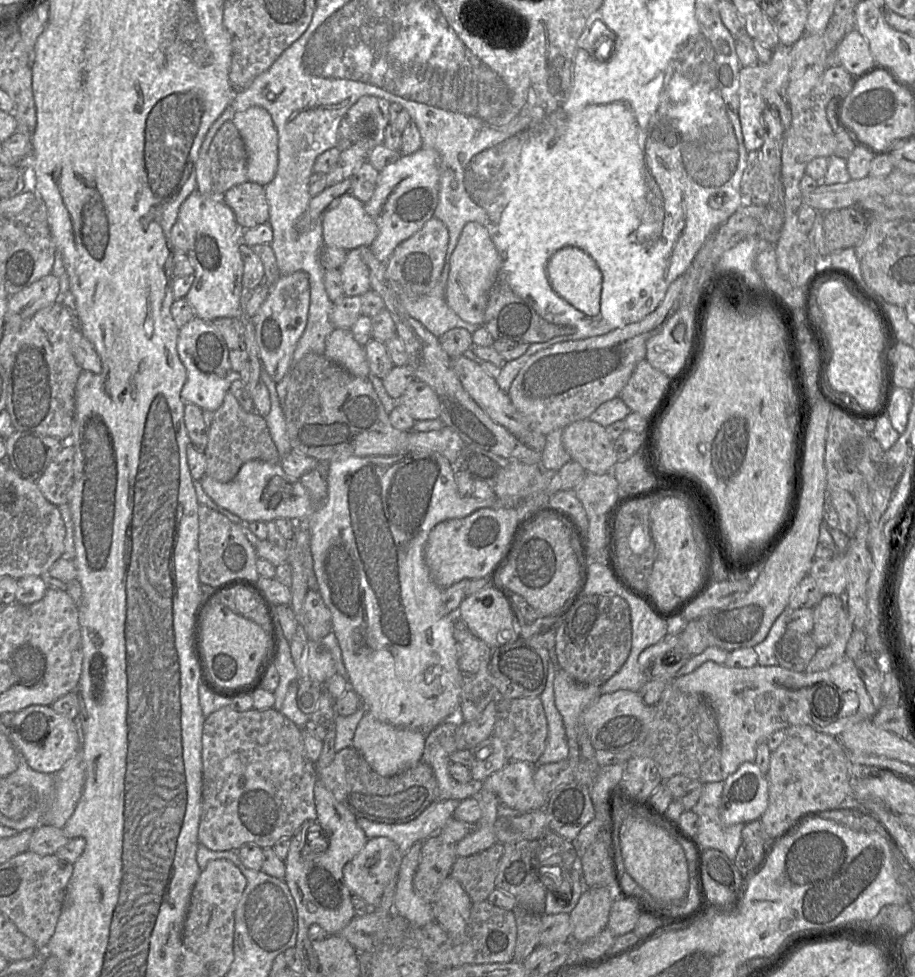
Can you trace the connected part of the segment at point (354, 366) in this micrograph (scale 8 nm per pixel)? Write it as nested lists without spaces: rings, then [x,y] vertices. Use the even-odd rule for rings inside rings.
[[[335,329],[326,338],[323,355],[354,376],[370,374],[364,346],[354,339],[350,329]]]

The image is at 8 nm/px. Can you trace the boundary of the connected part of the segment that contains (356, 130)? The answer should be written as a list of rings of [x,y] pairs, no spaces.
[[[363,96],[350,107],[346,119],[351,128],[352,144],[362,147],[367,152],[383,144],[385,128],[389,124],[389,105],[390,103],[383,98]]]

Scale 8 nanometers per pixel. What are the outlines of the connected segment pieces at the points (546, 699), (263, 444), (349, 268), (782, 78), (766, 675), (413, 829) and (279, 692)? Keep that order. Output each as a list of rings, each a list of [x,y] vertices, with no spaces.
[[[550,661],[548,664],[548,674],[546,685],[541,693],[540,700],[545,712],[548,734],[546,747],[542,755],[536,762],[535,768],[538,765],[558,762],[568,758],[568,743],[566,732],[564,729],[562,716],[555,705],[554,698],[554,678],[555,678],[555,662]]]
[[[228,391],[223,403],[215,411],[203,410],[208,444],[204,451],[206,475],[219,482],[230,482],[241,466],[249,460],[280,463],[280,456],[271,438],[265,417],[257,412],[245,411],[233,394]]]
[[[359,248],[347,251],[346,260],[339,271],[345,296],[361,296],[371,289],[369,270]]]
[[[779,44],[773,51],[772,59],[768,64],[757,64],[741,68],[739,74],[739,120],[744,139],[744,145],[748,152],[759,151],[764,143],[762,113],[768,108],[763,97],[763,89],[773,89],[782,97],[788,83],[791,69],[791,47]]]
[[[846,655],[830,668],[814,673],[794,672],[777,666],[730,668],[707,661],[695,671],[675,678],[672,686],[684,693],[700,694],[713,709],[720,734],[721,768],[725,776],[744,762],[753,762],[759,744],[777,730],[808,725],[835,737],[877,712],[854,661]]]
[[[461,800],[434,801],[417,818],[404,824],[384,824],[357,818],[356,824],[367,839],[386,837],[393,841],[402,854],[419,841],[437,834],[453,818],[453,812]]]
[[[276,606],[274,618],[278,633],[278,652],[275,665],[279,672],[280,681],[277,689],[273,692],[275,697],[273,708],[280,711],[282,703],[286,697],[288,687],[290,683],[298,679],[298,673],[291,656],[290,643],[284,637],[283,631],[276,616]]]

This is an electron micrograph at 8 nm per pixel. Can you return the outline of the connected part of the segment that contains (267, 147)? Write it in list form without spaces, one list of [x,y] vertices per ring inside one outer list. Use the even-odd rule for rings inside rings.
[[[252,106],[236,112],[231,120],[247,151],[248,181],[266,186],[277,172],[278,135],[267,110]]]

